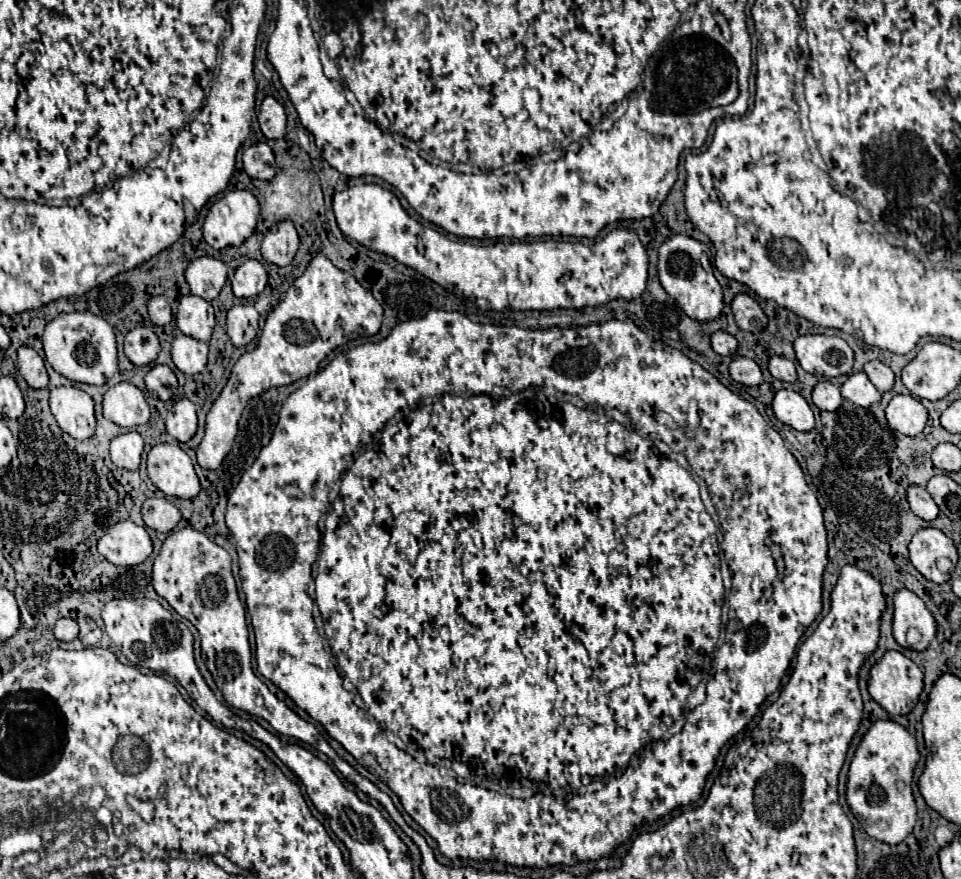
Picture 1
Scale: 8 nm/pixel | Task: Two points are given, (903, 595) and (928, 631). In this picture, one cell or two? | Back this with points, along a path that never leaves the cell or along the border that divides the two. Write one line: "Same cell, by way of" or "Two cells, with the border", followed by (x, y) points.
Same cell, by way of (913, 623)

